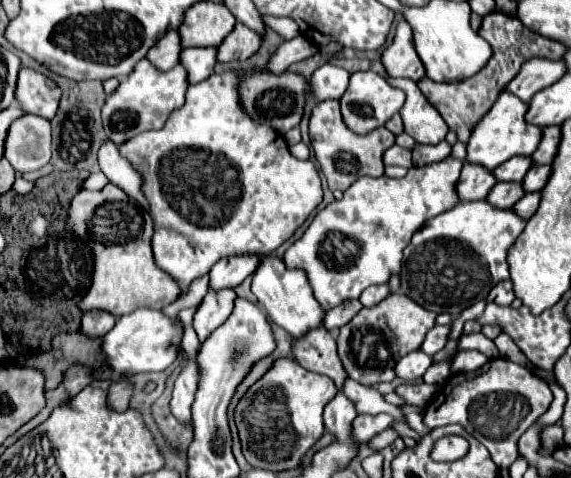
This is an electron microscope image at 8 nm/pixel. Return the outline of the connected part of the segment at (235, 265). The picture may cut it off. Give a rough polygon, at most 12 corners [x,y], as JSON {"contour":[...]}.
{"contour":[[227,256],[211,268],[209,288],[235,288],[261,256]]}

